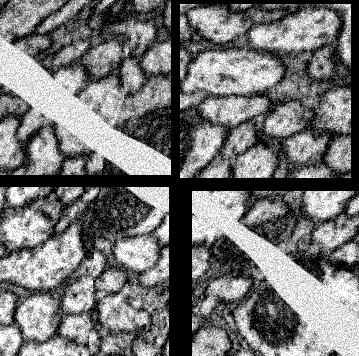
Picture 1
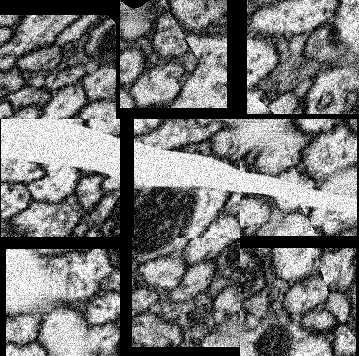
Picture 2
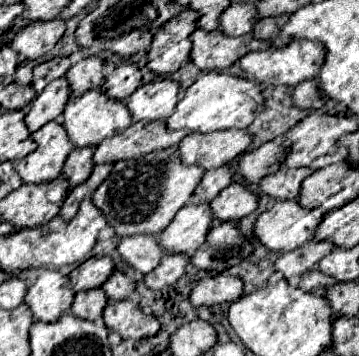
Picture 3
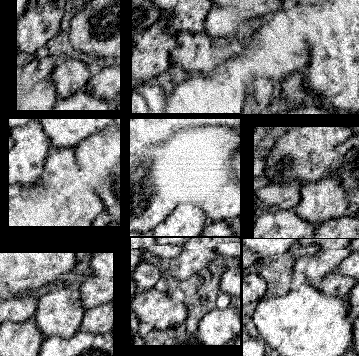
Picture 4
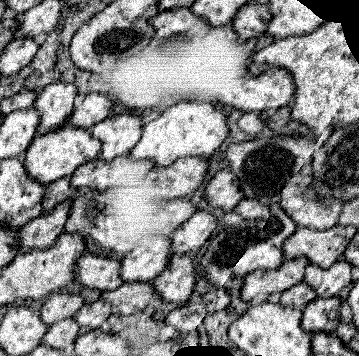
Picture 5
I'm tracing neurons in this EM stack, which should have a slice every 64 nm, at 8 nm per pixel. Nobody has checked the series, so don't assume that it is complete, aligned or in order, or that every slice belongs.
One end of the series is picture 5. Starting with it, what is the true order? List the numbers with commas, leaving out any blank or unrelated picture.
5, 4, 3, 2, 1

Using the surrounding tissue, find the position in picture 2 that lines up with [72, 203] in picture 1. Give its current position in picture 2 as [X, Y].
[97, 203]

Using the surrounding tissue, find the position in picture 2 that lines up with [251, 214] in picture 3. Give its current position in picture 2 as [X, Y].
[255, 229]

